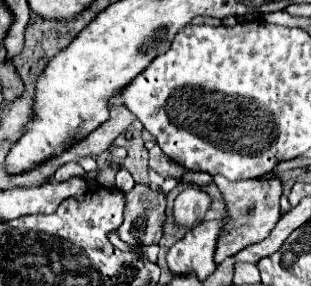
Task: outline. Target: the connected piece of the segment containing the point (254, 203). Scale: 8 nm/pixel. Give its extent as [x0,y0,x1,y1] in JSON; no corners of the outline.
[213,176,283,263]

